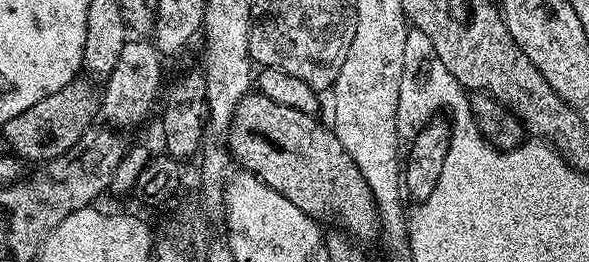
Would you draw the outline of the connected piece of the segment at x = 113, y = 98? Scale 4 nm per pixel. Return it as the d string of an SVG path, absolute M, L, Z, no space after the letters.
M127 40L120 52L120 60L116 60L116 68L104 79L104 85L100 90L100 114L111 127L138 126L146 118L154 97L158 94L158 85L162 82L162 62L158 50L150 40Z

